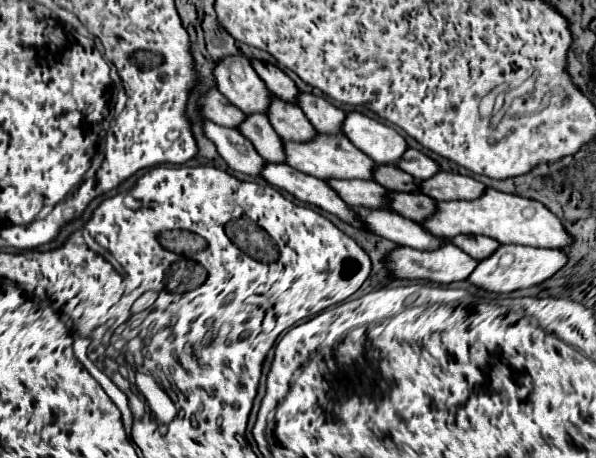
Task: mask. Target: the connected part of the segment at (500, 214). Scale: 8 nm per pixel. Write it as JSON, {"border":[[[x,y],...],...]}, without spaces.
{"border":[[[488,188],[478,200],[440,202],[438,212],[430,216],[424,226],[430,228],[436,236],[444,236],[450,240],[458,234],[484,234],[496,238],[500,244],[522,244],[534,248],[566,250],[574,244],[574,236],[562,226],[562,220],[556,214],[544,208],[544,204],[516,194],[498,192],[494,188]]]}

